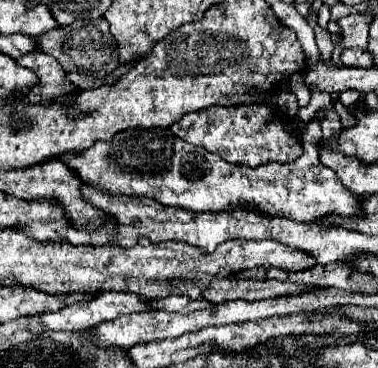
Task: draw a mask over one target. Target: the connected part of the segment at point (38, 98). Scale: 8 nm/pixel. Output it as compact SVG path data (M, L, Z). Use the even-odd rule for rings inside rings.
M31 52L29 56L23 56L21 60L17 60L17 64L31 68L39 76L39 84L35 88L31 88L31 92L27 96L27 102L31 102L31 104L47 104L61 94L67 96L67 94L77 92L77 86L73 86L67 80L67 72L49 54Z

